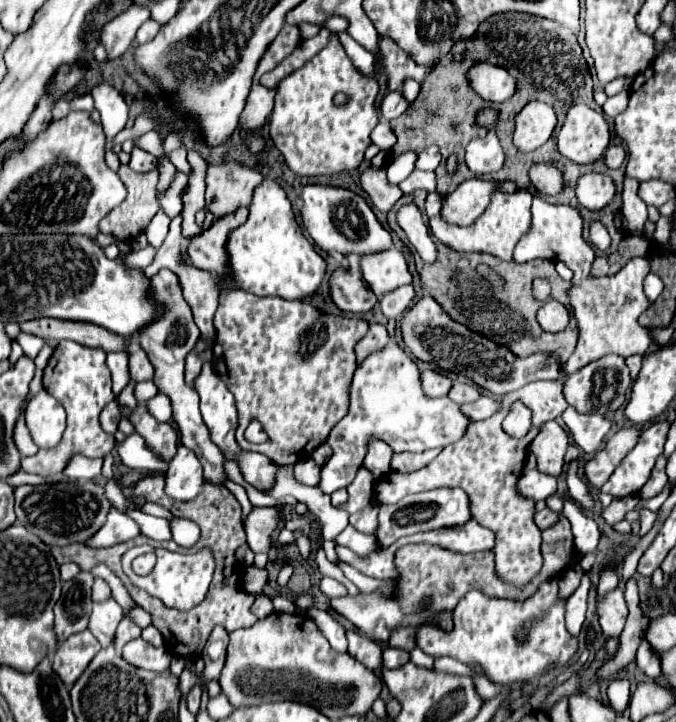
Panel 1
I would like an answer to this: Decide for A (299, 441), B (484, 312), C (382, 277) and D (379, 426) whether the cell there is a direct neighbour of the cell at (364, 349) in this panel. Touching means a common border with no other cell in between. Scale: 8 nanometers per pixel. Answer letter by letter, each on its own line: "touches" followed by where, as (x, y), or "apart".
A: touches (358, 342)
B: apart
C: apart
D: touches (375, 351)

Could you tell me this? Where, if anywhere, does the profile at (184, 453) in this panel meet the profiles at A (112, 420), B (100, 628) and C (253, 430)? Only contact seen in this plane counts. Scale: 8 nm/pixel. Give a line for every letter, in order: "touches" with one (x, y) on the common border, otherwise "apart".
A: apart
B: apart
C: apart

